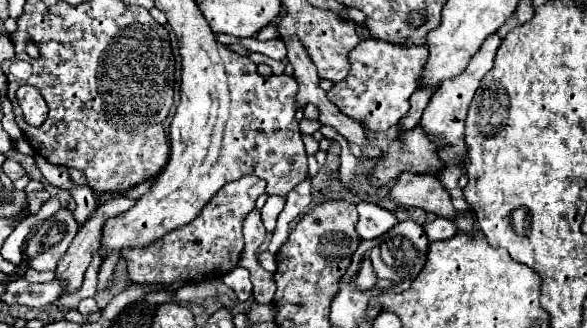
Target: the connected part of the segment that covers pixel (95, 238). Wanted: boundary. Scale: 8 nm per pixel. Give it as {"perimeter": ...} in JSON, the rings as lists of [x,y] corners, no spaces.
{"perimeter":[[[117,198],[117,200],[109,200],[103,202],[97,212],[79,228],[77,236],[73,238],[69,250],[65,252],[65,256],[59,260],[57,268],[55,268],[55,278],[65,282],[65,288],[61,294],[67,292],[77,292],[83,284],[83,274],[91,262],[91,252],[99,250],[101,246],[101,226],[107,218],[119,216],[125,210],[131,208],[131,204],[135,204],[135,200],[129,198]]]}

